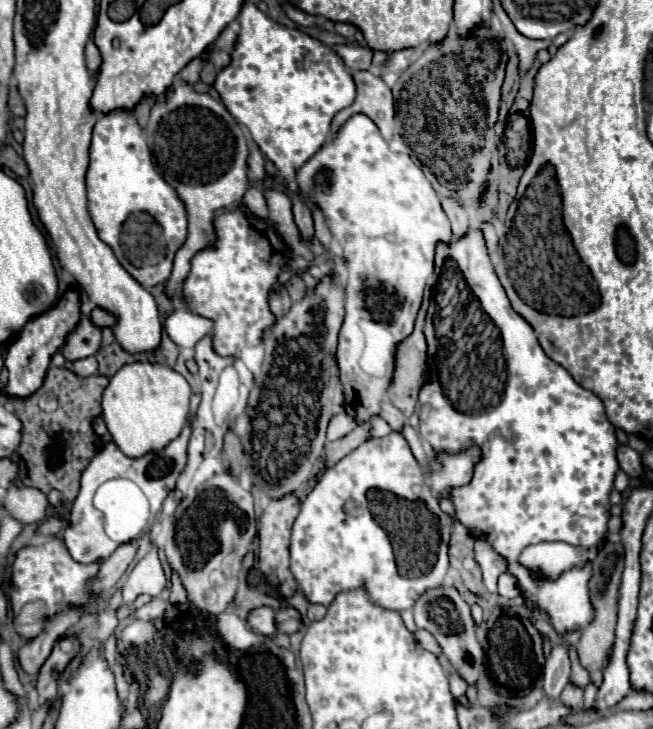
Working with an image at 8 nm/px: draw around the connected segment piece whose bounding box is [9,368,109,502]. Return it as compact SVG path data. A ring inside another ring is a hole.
M49 368L43 386L37 392L27 398L11 398L9 406L23 422L23 440L17 454L25 460L33 488L39 488L45 494L57 488L67 502L75 500L79 492L79 476L97 450L93 420L101 414L101 394L107 384L109 378L105 376L79 378L67 368ZM51 394L57 400L57 408L53 412L45 412L39 402L43 398L51 398Z

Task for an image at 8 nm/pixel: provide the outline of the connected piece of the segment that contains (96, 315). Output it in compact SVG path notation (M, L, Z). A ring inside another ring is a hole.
M93 308L93 312L91 312L91 322L93 322L95 326L99 326L99 328L105 328L105 326L113 326L113 324L115 324L115 318L113 318L109 312L101 310L101 308Z

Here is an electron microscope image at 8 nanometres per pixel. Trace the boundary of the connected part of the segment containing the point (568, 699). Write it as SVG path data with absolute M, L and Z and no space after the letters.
M569 684L563 692L561 692L561 700L571 706L573 710L581 710L583 708L583 688Z

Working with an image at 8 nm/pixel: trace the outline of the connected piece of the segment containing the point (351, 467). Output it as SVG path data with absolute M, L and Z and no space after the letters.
M391 432L383 438L369 438L367 442L363 442L359 448L355 448L351 454L347 454L343 460L339 460L333 468L329 468L321 480L317 482L317 486L309 492L309 496L301 502L301 510L299 516L295 518L293 524L293 534L291 534L291 572L303 592L303 596L313 602L313 604L323 604L329 606L335 596L339 592L345 590L357 590L357 588L365 588L367 590L367 598L387 610L393 612L401 612L405 608L413 608L415 600L427 590L427 588L435 588L439 584L445 582L445 574L449 568L449 558L447 558L447 542L449 542L449 516L445 512L441 512L439 508L439 500L433 496L429 484L427 484L427 476L423 474L421 464L415 460L413 452L409 450L409 444L405 442L405 438L399 432Z

